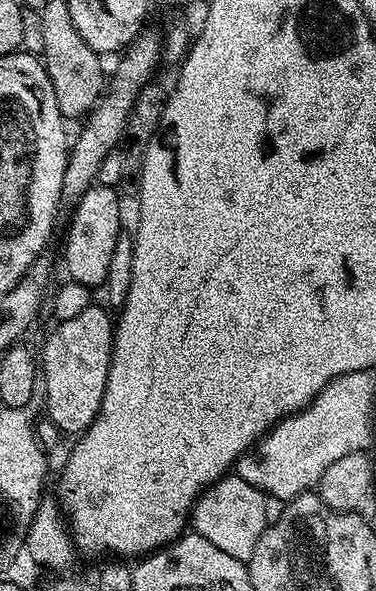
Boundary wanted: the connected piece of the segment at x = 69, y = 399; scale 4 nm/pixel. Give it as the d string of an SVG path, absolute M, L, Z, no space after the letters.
M90 303L86 309L79 311L79 315L75 315L75 319L60 322L56 326L58 329L46 339L45 350L39 353L39 373L43 378L43 393L45 389L45 409L49 412L55 428L62 429L65 433L73 433L72 435L84 433L97 418L107 387L107 375L113 354L115 321L110 310L104 304L101 305Z

